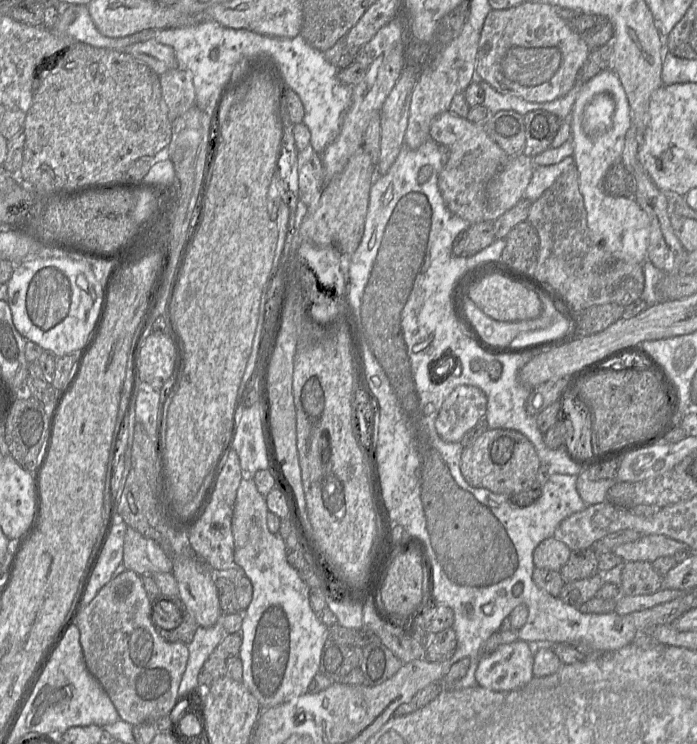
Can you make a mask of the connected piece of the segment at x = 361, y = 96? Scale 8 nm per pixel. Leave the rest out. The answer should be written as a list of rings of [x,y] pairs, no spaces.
[[[394,19],[382,27],[361,48],[354,62],[365,64],[365,76],[360,83],[353,87],[352,103],[344,115],[339,135],[321,154],[325,170],[325,185],[326,182],[329,182],[334,176],[343,171],[356,152],[363,149],[364,135],[370,120],[374,115],[380,115],[386,98],[403,71],[401,29]]]

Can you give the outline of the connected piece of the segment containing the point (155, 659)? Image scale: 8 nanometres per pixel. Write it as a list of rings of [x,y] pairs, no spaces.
[[[126,570],[99,590],[93,600],[80,610],[74,623],[80,632],[80,644],[88,671],[107,693],[120,719],[133,726],[169,715],[180,701],[178,689],[189,657],[188,645],[167,642],[157,634],[151,623],[151,608],[152,603],[140,576]]]

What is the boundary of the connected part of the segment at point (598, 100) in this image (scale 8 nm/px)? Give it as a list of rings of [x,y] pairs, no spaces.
[[[607,94],[596,95],[587,105],[583,115],[583,129],[590,138],[598,138],[613,126],[615,101]]]

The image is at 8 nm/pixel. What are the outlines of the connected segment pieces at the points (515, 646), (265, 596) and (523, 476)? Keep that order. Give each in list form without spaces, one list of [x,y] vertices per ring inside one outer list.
[[[520,639],[482,655],[475,673],[477,685],[498,692],[510,692],[533,678],[535,647]]]
[[[242,479],[237,490],[231,525],[234,563],[241,567],[245,576],[250,579],[253,597],[244,611],[239,658],[243,666],[242,682],[260,703],[262,710],[308,693],[309,684],[319,673],[322,651],[328,640],[328,628],[311,606],[310,588],[301,579],[299,571],[288,563],[284,540],[279,534],[271,533],[267,527],[268,513],[266,499],[257,490],[253,479]]]
[[[488,429],[470,446],[464,448],[460,470],[467,483],[475,488],[485,488],[497,494],[512,494],[536,485],[541,462],[532,442],[513,429]]]

